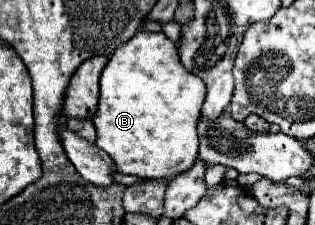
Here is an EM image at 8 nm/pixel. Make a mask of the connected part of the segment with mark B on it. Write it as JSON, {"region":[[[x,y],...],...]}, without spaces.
{"region":[[[139,30],[131,40],[127,40],[125,44],[121,44],[113,56],[109,58],[107,66],[103,68],[101,72],[101,92],[99,92],[99,104],[97,104],[97,110],[93,114],[93,124],[95,124],[95,130],[97,130],[97,146],[101,150],[105,150],[113,164],[115,164],[115,170],[121,172],[121,174],[133,174],[137,178],[147,178],[147,180],[153,180],[153,178],[173,178],[185,170],[189,170],[195,160],[197,160],[197,146],[199,146],[199,140],[197,140],[197,120],[199,120],[199,114],[201,114],[201,104],[203,104],[203,98],[205,98],[205,86],[203,86],[203,80],[201,78],[195,78],[191,72],[183,70],[183,64],[179,62],[179,54],[175,50],[175,44],[163,34],[163,32],[145,32],[145,30]]]}

